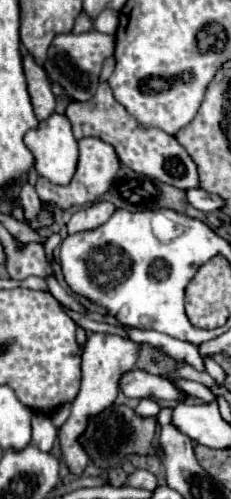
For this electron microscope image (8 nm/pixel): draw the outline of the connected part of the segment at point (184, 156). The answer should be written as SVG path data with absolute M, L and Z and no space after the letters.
M100 83L96 95L90 101L72 101L68 103L66 117L72 125L74 137L84 139L84 137L98 137L104 143L112 145L120 163L130 167L132 171L140 175L148 175L150 179L160 179L162 183L174 185L182 191L200 187L198 179L198 167L188 155L188 151L168 133L160 129L142 129L138 127L136 119L114 99L112 89L108 83Z

